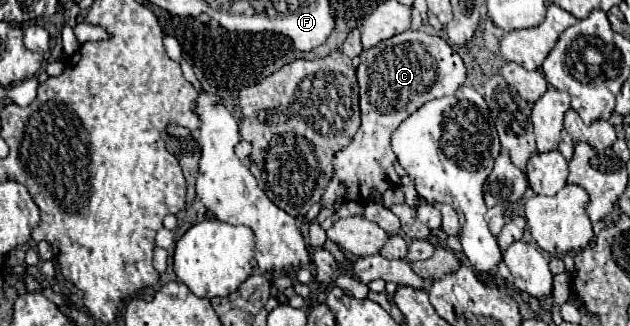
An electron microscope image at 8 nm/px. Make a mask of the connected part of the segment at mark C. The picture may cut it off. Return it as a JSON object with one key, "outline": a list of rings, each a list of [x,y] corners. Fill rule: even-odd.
{"outline":[[[407,30],[397,34],[375,48],[363,50],[359,58],[361,64],[357,66],[357,80],[361,126],[353,142],[335,152],[331,160],[333,176],[321,198],[323,208],[333,206],[337,200],[367,204],[373,196],[373,190],[383,194],[385,190],[399,186],[401,178],[393,168],[397,156],[389,144],[393,130],[397,130],[399,124],[425,102],[455,94],[467,76],[461,56],[437,34],[431,36],[423,30]]]}

